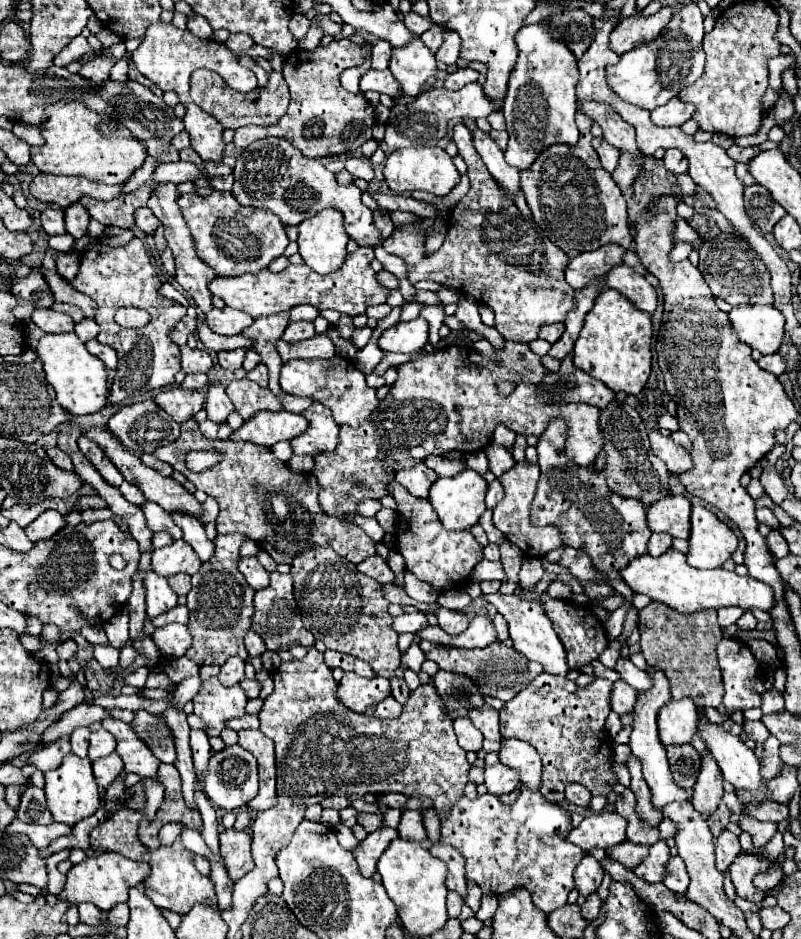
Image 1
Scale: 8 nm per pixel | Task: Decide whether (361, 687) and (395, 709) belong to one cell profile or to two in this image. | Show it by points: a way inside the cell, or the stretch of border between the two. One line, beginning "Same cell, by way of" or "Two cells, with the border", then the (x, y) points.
Two cells, with the border (365, 713), (372, 705), (377, 705), (380, 701), (385, 701), (386, 697), (391, 696)

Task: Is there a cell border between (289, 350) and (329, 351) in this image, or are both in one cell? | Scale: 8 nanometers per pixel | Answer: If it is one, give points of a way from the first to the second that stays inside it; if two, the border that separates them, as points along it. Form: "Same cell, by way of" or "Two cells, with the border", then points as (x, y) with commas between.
Same cell, by way of (309, 352)

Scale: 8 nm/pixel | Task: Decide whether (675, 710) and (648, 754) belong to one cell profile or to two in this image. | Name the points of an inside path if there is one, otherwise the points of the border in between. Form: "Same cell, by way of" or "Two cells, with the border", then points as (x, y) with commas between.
Two cells, with the border (665, 746), (662, 745), (662, 742), (659, 738), (657, 716), (659, 710), (664, 705), (667, 705), (668, 703), (670, 703), (670, 701), (673, 700)

